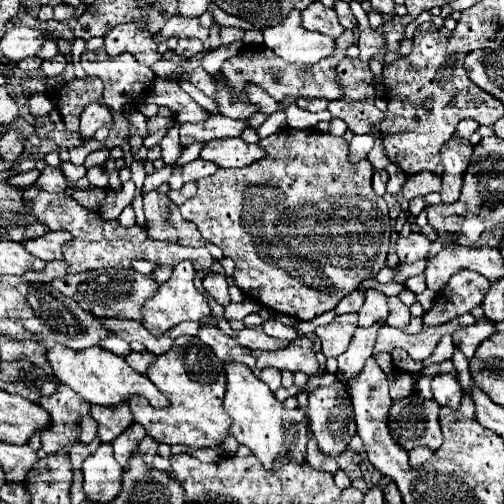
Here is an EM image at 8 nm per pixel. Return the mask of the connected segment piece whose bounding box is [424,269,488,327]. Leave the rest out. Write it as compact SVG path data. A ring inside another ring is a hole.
M464 269L452 275L444 291L438 293L434 307L424 313L424 325L440 325L470 313L472 307L483 301L487 291L488 279L479 273Z

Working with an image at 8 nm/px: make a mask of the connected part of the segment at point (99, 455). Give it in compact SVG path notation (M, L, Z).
M100 443L98 451L84 459L84 491L92 501L108 503L120 491L122 467L112 455L110 443Z

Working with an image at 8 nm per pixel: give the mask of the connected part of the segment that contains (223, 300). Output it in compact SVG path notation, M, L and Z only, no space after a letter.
M210 273L208 277L204 277L202 281L204 289L220 303L220 305L228 305L230 303L230 297L228 297L228 281L224 275L218 275L218 273Z

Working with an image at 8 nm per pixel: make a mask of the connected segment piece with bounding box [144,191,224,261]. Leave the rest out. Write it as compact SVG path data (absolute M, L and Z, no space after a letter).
M150 191L144 195L144 213L146 213L146 225L148 225L148 235L152 235L154 239L164 239L164 241L176 241L176 243L184 243L184 245L210 245L210 253L212 257L216 257L216 261L220 261L224 255L222 251L208 243L200 231L196 229L196 225L192 225L192 221L182 219L178 207L168 199L168 195L158 193L158 191Z

